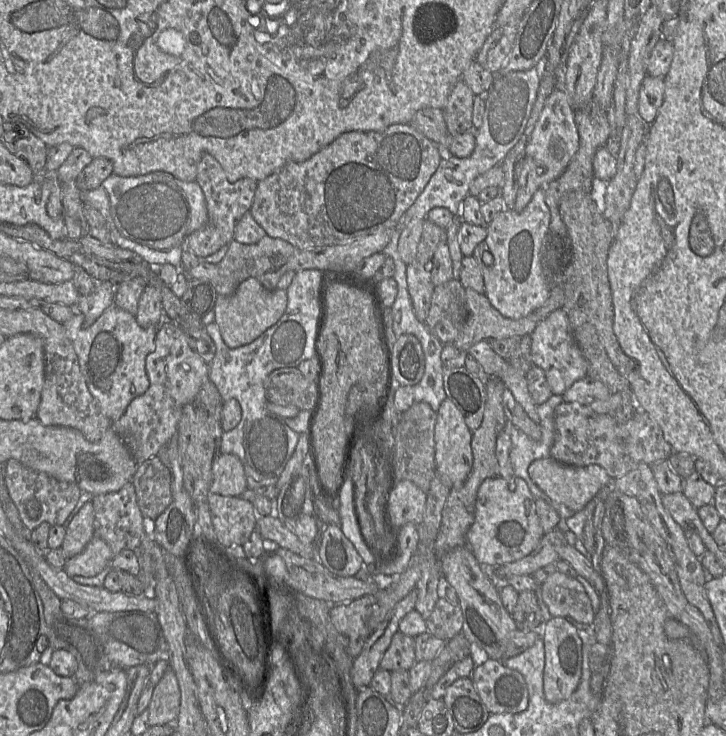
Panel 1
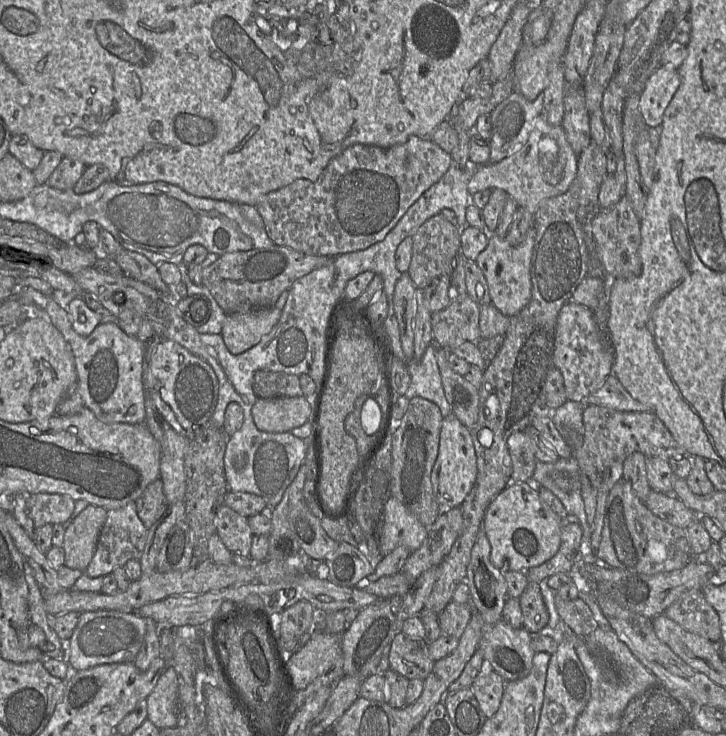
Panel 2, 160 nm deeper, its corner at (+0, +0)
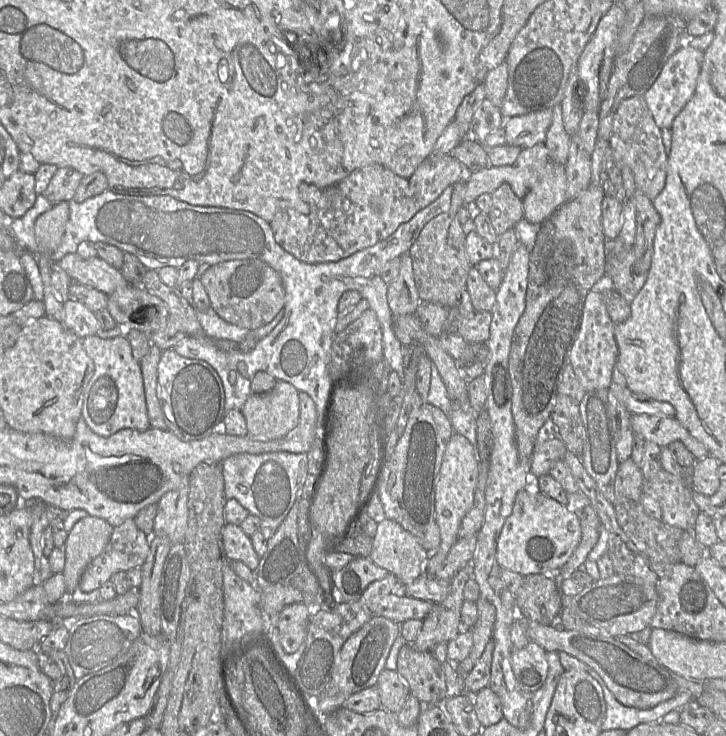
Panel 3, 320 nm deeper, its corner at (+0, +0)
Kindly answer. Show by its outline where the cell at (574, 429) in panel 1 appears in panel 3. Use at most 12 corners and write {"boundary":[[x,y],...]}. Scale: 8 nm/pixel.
{"boundary":[[631,414],[634,433],[666,447],[681,441],[696,460],[707,448],[675,417]]}

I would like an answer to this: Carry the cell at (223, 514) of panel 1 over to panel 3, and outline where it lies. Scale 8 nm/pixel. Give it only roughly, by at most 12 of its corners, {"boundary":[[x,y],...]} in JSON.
{"boundary":[[226,523],[222,540],[228,560],[256,571],[261,557],[240,525]]}

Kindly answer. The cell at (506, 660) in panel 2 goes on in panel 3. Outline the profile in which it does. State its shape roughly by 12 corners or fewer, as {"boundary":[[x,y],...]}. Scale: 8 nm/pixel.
{"boundary":[[529,641],[512,650],[520,688],[534,693],[547,678],[546,651]]}

